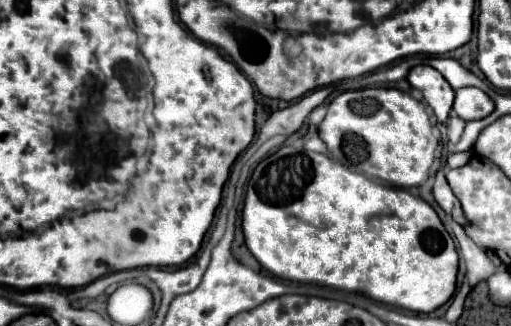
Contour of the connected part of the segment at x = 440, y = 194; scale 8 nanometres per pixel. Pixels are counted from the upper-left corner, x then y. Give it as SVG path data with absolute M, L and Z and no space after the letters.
M441 167L441 169L437 171L437 175L435 175L433 195L435 195L435 201L439 203L439 207L441 207L445 213L449 213L461 227L467 225L467 219L465 219L465 215L463 215L463 211L461 211L461 205L457 203L457 197L453 195L453 191L451 191L445 175L443 175L443 167Z

